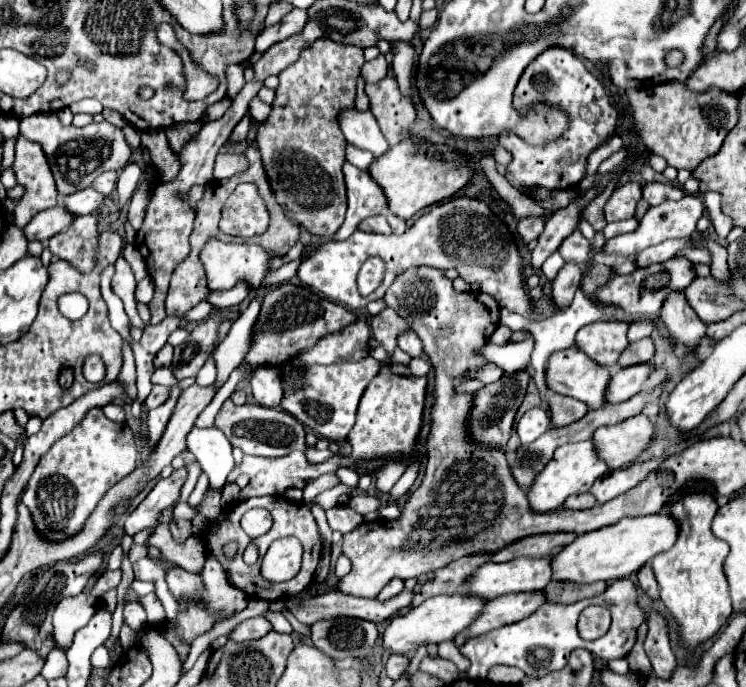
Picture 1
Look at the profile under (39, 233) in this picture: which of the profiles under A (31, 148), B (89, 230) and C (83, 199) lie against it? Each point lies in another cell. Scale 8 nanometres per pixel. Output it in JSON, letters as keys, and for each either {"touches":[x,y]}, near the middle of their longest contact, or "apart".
{"A":{"touches":[37,212]},"B":{"touches":[59,231]},"C":{"touches":[66,210]}}

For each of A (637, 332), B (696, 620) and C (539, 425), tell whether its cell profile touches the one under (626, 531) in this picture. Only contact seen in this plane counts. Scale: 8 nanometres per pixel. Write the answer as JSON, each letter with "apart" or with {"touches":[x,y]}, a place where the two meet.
{"A":"apart","B":{"touches":[676,535]},"C":"apart"}

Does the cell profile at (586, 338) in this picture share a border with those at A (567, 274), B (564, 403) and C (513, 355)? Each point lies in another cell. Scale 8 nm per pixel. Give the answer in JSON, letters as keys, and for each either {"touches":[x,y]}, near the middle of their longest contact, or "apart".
{"A":"apart","B":"apart","C":"apart"}

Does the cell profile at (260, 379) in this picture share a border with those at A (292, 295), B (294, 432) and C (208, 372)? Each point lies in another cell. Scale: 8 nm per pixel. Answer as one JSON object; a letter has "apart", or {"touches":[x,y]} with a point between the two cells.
{"A":{"touches":[259,368]},"B":{"touches":[264,405]},"C":"apart"}

